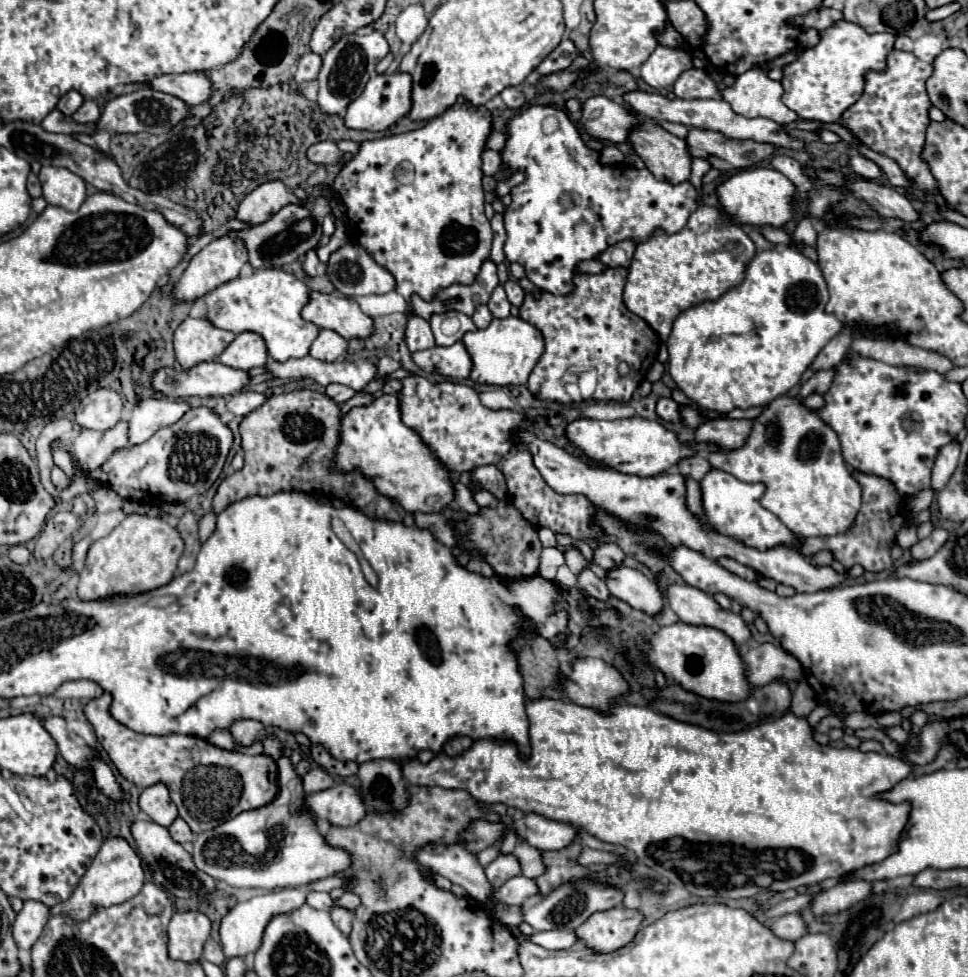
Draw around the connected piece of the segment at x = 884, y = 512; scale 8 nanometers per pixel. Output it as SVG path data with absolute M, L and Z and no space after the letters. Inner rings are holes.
M851 471L855 475L855 479L859 481L861 489L863 489L863 505L861 505L861 511L857 513L857 519L855 523L851 525L849 531L841 533L841 535L835 535L835 537L809 537L809 539L803 539L801 543L801 553L803 555L813 555L815 551L823 549L823 547L829 547L835 555L835 559L843 565L843 567L853 567L855 563L863 565L865 571L873 571L873 573L879 573L883 569L891 569L893 567L893 559L889 555L893 543L895 543L895 535L897 531L907 523L907 517L903 517L903 511L905 511L905 499L901 499L895 491L895 487L887 481L887 479L881 479L881 477L875 477L875 475L865 475L865 473L859 473L859 471Z

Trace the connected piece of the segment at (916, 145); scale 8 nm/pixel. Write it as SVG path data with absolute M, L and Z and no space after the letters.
M891 51L887 57L887 69L883 73L867 73L863 97L841 117L841 125L845 125L863 145L895 159L921 191L937 189L931 171L919 161L919 149L923 149L923 137L931 121L931 101L925 91L925 81L931 75L931 69L931 63L921 61L913 53Z

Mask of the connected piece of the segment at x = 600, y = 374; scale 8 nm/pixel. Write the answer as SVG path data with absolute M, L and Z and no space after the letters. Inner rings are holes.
M607 267L599 275L575 273L573 291L569 295L553 295L547 291L541 291L539 299L535 299L533 293L525 295L519 317L533 323L545 337L545 351L527 381L527 389L533 397L557 403L581 399L579 387L565 385L561 379L571 367L593 367L597 369L597 389L593 399L629 403L639 381L645 379L645 373L657 359L659 337L641 317L625 307L623 287L627 273L625 267ZM621 363L627 363L627 375L619 373Z

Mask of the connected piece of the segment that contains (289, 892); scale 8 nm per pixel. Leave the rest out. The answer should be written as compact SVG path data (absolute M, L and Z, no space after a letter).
M283 889L283 891L267 891L251 897L249 901L237 903L229 913L221 919L219 935L221 935L221 945L225 957L247 957L259 949L259 941L263 937L263 925L275 915L275 913L287 913L291 909L297 909L299 905L305 903L305 891L301 889Z

